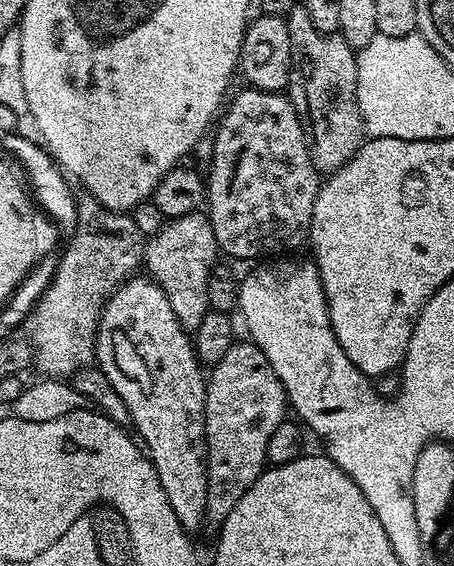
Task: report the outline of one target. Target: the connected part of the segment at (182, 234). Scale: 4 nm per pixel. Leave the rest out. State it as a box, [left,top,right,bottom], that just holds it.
[143,211,217,334]

